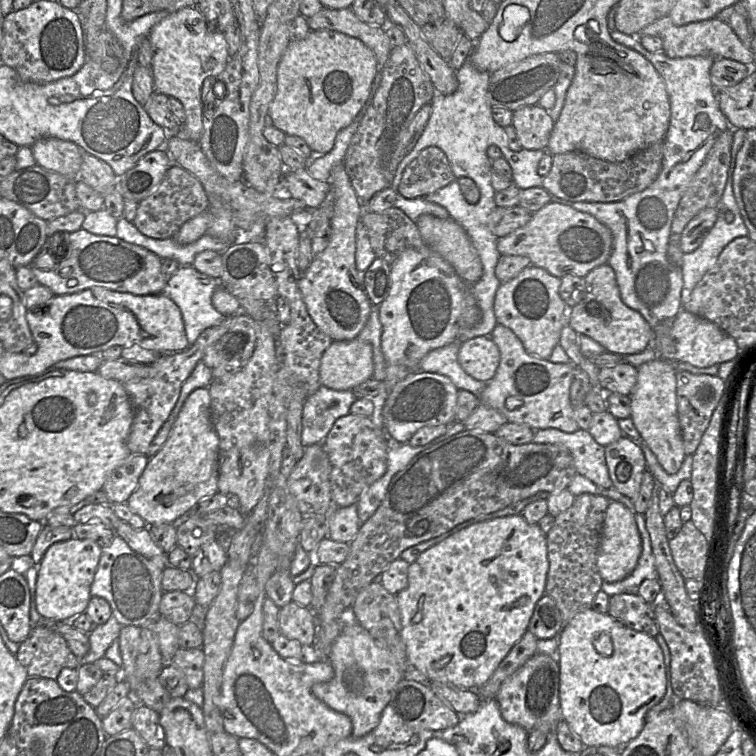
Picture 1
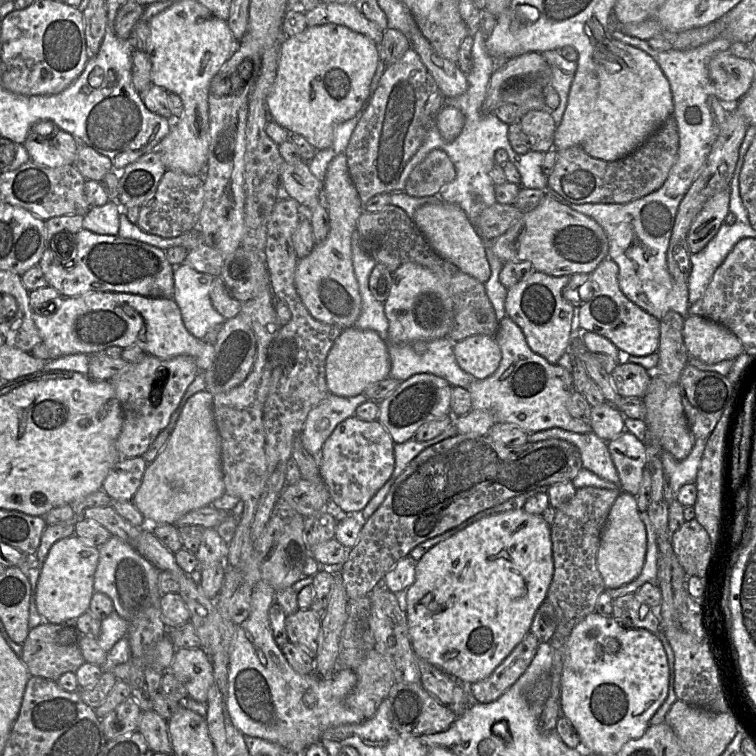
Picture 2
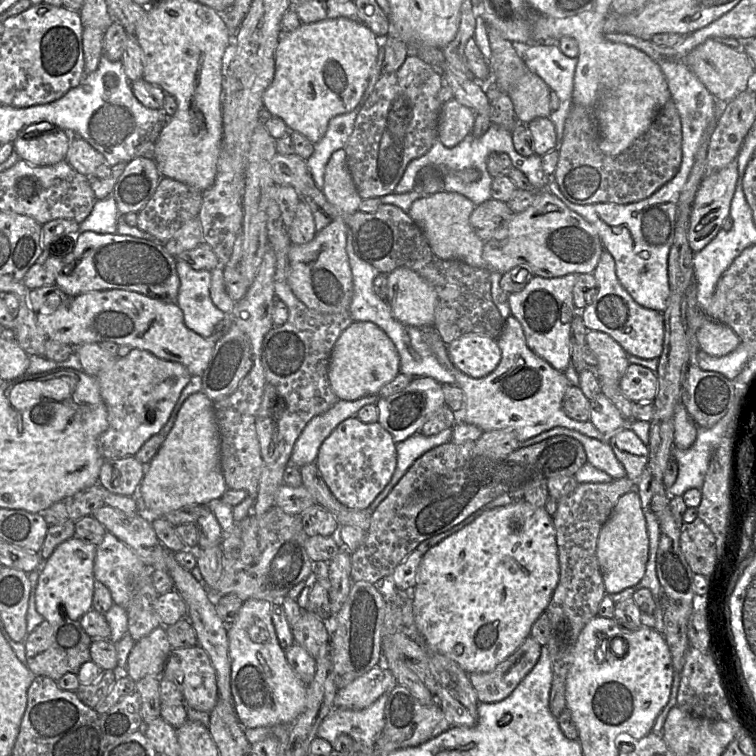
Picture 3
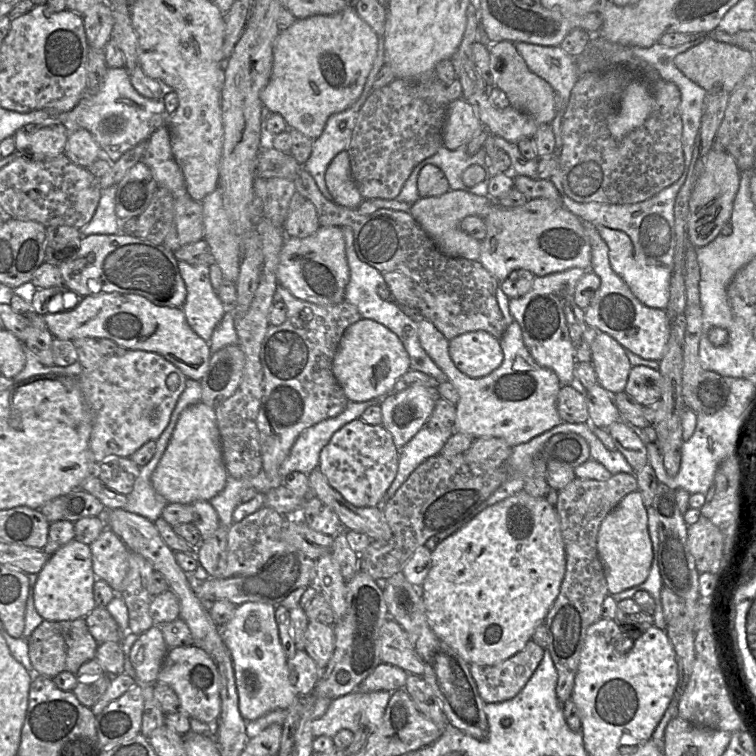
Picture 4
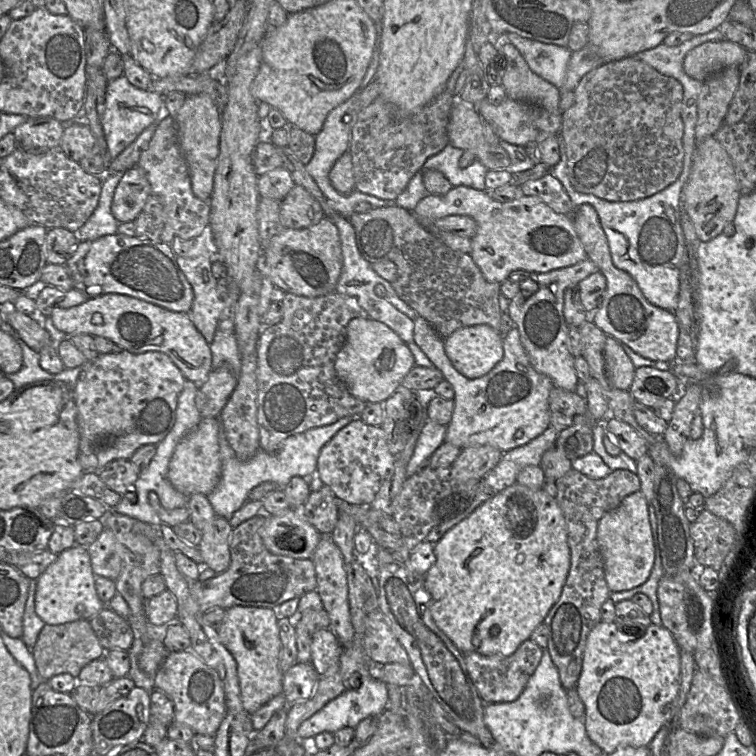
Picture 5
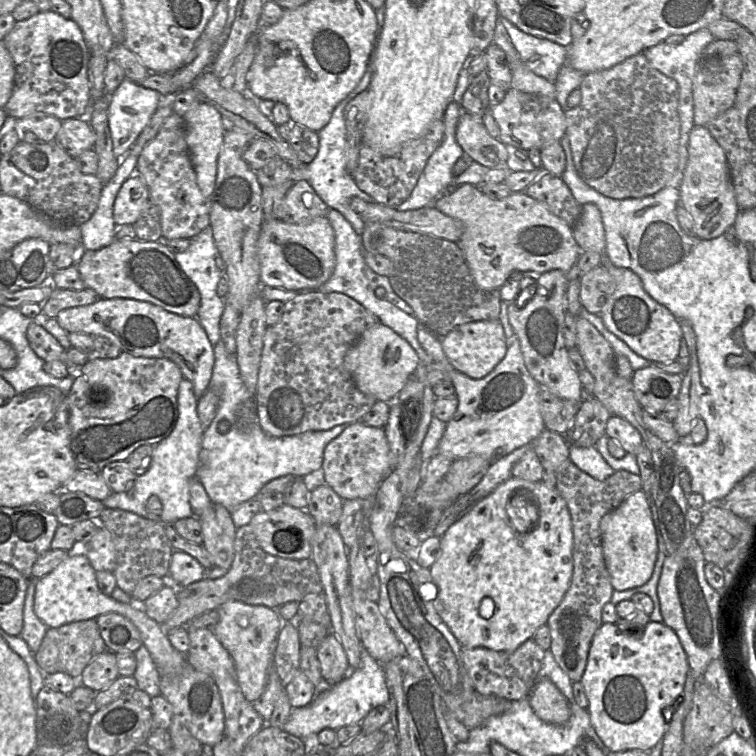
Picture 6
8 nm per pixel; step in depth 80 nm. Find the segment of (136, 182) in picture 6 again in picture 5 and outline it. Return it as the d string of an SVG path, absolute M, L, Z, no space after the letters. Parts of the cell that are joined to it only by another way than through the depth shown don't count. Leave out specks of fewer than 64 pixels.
M135 166L127 170L116 187L111 211L119 222L135 221L152 194L143 169Z

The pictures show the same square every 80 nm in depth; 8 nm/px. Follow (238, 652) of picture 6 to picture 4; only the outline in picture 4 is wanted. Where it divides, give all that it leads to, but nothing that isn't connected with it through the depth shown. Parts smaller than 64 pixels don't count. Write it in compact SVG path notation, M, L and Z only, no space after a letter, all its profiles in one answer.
M261 602L238 605L233 617L220 627L220 633L232 657L238 706L243 719L248 722L274 710L288 710L299 695L290 680L275 620L275 606Z

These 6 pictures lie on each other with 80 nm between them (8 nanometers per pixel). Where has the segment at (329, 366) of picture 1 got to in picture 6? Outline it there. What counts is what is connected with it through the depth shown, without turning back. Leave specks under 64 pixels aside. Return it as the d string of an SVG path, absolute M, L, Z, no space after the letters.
M378 322L365 330L344 357L344 366L357 388L376 401L392 403L420 364L412 346L390 327Z

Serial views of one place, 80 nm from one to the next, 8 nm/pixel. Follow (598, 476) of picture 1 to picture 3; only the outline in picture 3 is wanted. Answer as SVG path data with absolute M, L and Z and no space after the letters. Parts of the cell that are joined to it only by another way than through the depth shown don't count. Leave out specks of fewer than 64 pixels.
M554 427L540 433L539 435L520 442L520 447L529 446L541 442L549 437L559 435L570 436L578 440L585 449L587 462L593 465L595 468L606 472L614 480L626 477L626 471L623 465L619 462L607 441L591 438L569 428Z

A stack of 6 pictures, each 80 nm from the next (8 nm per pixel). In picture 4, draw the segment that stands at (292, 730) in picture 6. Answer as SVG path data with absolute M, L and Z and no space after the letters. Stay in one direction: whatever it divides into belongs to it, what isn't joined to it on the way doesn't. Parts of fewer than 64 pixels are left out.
M355 690L332 700L325 714L313 722L314 738L322 735L333 738L342 729L355 733L361 728L367 728L370 733L375 732L382 724L391 693Z

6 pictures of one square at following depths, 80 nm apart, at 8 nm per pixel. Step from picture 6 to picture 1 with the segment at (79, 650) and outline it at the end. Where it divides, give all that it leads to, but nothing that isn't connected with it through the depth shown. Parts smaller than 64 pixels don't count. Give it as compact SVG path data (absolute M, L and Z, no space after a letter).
M42 623L32 628L15 656L33 677L56 680L62 669L80 666L80 659L71 652L63 636Z

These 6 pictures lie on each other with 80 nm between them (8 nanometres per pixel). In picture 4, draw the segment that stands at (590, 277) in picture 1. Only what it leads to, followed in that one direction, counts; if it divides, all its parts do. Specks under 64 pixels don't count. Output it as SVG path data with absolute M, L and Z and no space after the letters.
M583 222L583 225L591 246L591 267L587 271L593 271L601 280L590 306L585 310L586 325L609 334L624 349L635 355L659 362L664 356L671 334L668 312L647 307L634 296L625 281L613 271L609 260L609 248L598 230L590 222Z

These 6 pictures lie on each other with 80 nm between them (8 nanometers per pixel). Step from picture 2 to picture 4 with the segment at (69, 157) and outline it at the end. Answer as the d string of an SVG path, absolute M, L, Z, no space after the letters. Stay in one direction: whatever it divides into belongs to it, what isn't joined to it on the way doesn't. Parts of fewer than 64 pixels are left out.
M27 124L18 129L13 136L18 155L35 161L50 160L65 153L69 133L77 129L63 124L53 124L37 130L36 125Z

